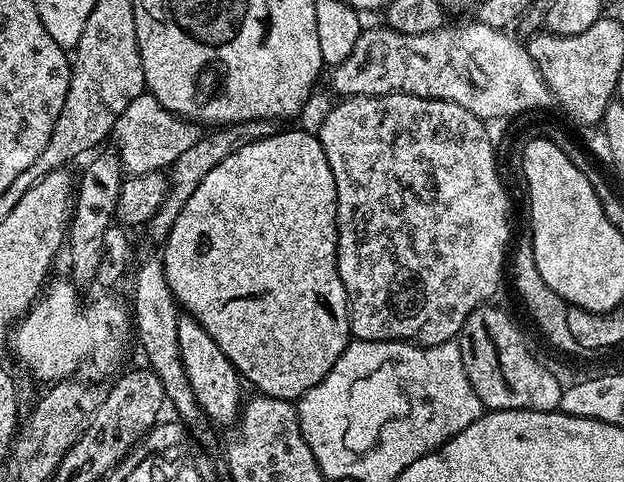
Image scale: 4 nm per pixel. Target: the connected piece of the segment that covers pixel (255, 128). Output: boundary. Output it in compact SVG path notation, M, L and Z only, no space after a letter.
M255 119L254 121L226 123L209 130L212 131L209 135L208 132L201 134L200 139L194 141L192 148L186 149L186 153L182 153L182 157L178 157L178 161L172 163L166 197L162 201L159 211L155 211L146 224L148 235L156 242L156 245L163 244L167 239L168 231L174 225L178 213L182 213L182 205L186 205L186 201L190 201L190 193L194 193L194 189L198 189L202 177L206 177L206 173L210 173L210 169L214 169L214 165L226 161L226 157L230 157L230 153L238 153L238 149L243 149L245 145L254 145L254 141L262 141L266 137L276 134L277 130L277 124L273 120Z

